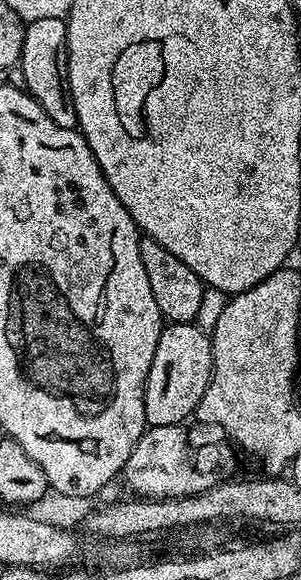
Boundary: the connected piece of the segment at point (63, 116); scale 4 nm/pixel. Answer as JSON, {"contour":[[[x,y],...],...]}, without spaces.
{"contour":[[[43,17],[28,24],[23,37],[23,49],[19,60],[21,75],[25,78],[24,90],[45,110],[47,117],[63,129],[77,127],[75,101],[69,92],[69,54],[67,53],[67,22],[65,19]]]}

